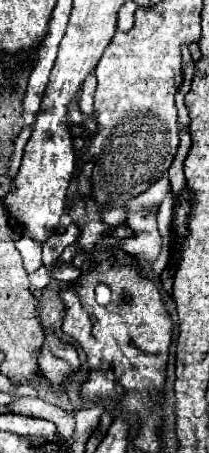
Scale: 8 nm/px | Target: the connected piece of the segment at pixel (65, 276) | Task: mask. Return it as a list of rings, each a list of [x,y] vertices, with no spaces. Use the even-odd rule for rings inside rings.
[[[59,262],[51,268],[51,274],[53,274],[53,278],[57,278],[57,280],[65,280],[65,282],[71,282],[73,278],[77,278],[77,274],[79,274],[79,270],[77,268],[73,268],[73,266],[59,266]]]

